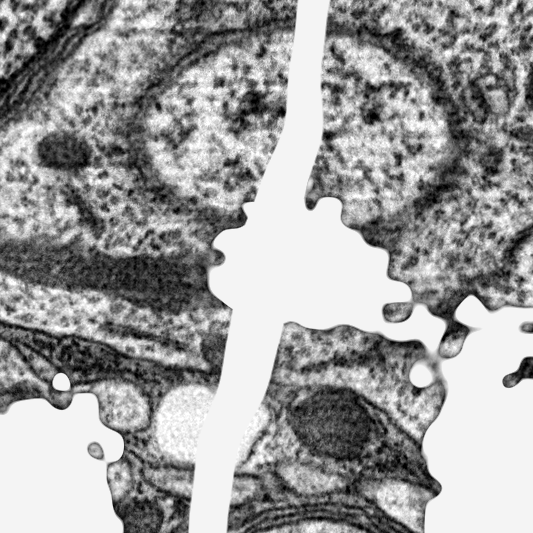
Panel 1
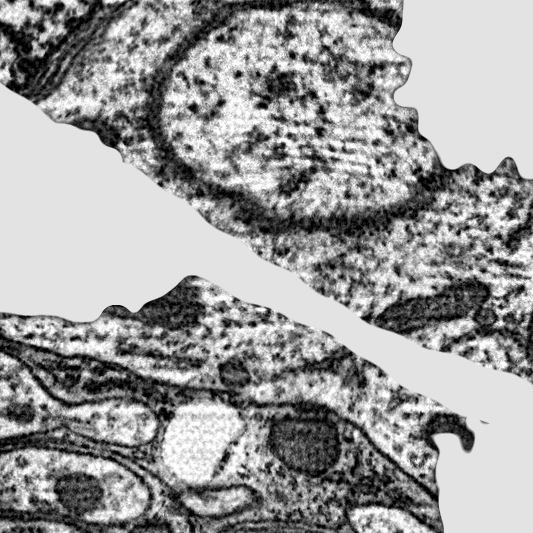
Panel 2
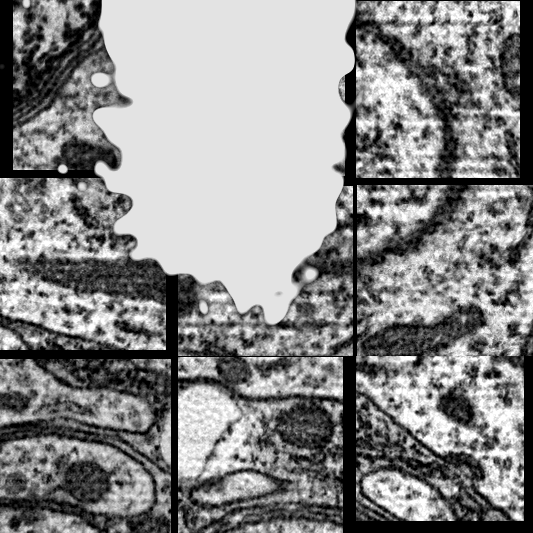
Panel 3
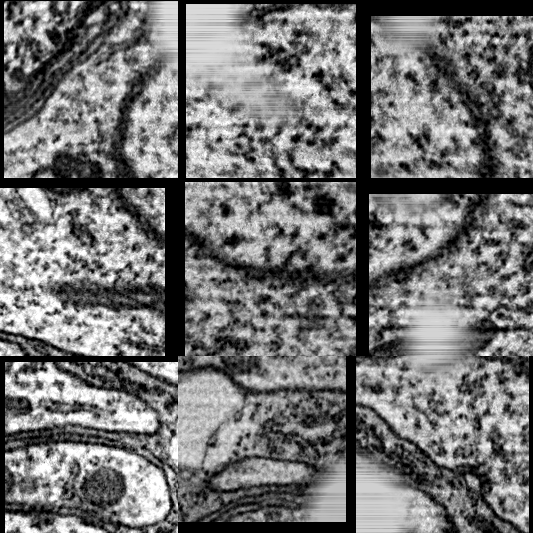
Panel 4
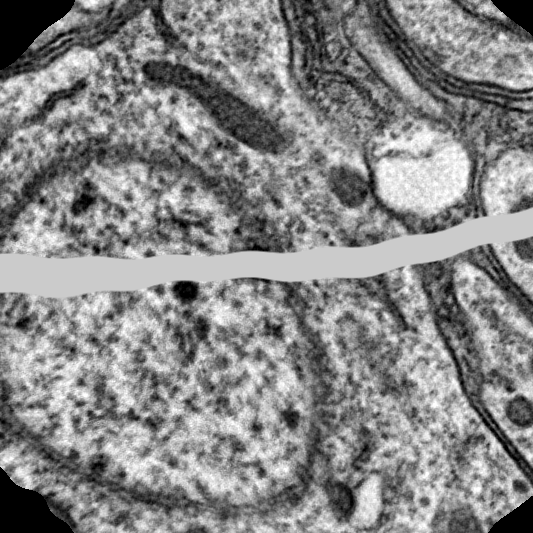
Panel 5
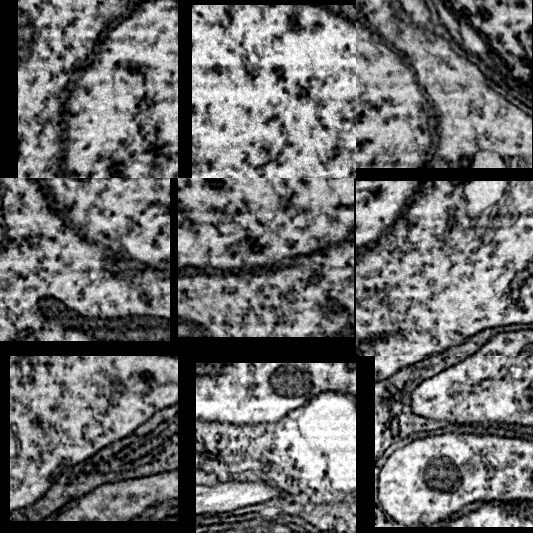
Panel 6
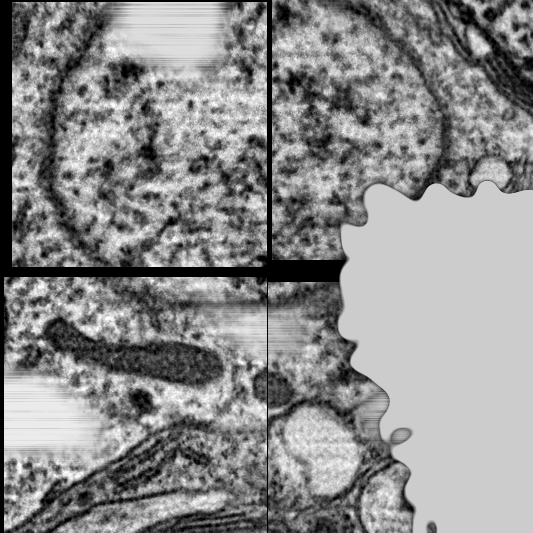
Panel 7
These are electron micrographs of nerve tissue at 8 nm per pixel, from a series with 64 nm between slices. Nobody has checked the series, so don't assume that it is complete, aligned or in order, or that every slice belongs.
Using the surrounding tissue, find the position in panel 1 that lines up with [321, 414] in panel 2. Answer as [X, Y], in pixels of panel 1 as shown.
[350, 401]

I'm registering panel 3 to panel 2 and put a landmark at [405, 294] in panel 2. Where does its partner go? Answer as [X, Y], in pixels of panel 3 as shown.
[397, 316]

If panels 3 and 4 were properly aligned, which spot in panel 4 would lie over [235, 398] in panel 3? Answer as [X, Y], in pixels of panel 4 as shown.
[238, 384]

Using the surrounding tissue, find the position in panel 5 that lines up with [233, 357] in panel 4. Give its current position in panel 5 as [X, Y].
[354, 196]

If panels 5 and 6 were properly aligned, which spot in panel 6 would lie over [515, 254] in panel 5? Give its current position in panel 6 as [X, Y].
[442, 453]

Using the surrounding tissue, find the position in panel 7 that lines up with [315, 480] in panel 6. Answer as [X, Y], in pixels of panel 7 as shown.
[298, 488]

